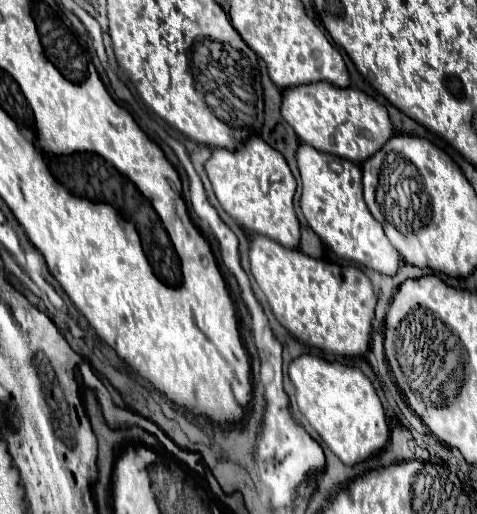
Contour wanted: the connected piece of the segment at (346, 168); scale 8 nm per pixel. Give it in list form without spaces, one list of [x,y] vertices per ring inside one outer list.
[[[307,144],[299,146],[297,164],[299,164],[299,172],[301,172],[301,182],[303,182],[301,210],[303,210],[305,220],[311,226],[311,230],[323,240],[323,244],[329,246],[339,258],[353,260],[357,264],[363,264],[363,266],[377,270],[381,274],[387,274],[387,276],[395,276],[401,266],[401,254],[395,250],[395,246],[391,246],[383,228],[379,226],[379,222],[375,222],[375,218],[371,216],[371,212],[367,210],[367,206],[363,202],[363,186],[361,186],[359,166],[345,158],[313,150],[313,146],[307,146]]]

